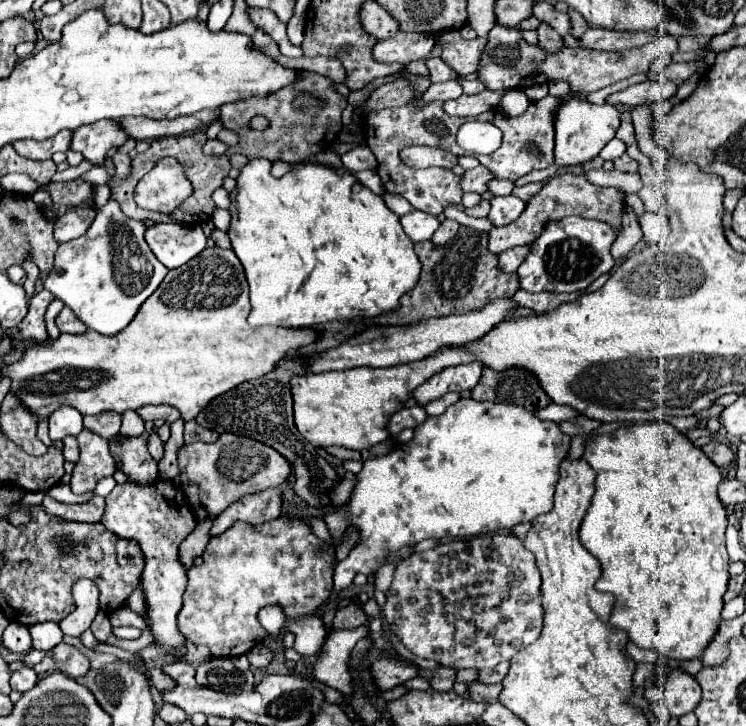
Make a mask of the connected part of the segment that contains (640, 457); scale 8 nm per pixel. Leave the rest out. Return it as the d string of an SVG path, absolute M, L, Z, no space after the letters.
M664 421L638 423L622 427L612 435L600 435L588 441L582 459L596 471L596 493L592 507L582 517L578 537L602 563L602 577L596 589L610 591L616 597L610 623L626 631L634 645L654 649L662 657L678 661L702 657L720 627L722 595L730 579L724 535L728 513L718 499L720 469Z

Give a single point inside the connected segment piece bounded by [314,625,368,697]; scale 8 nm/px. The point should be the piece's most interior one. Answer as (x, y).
(331, 669)

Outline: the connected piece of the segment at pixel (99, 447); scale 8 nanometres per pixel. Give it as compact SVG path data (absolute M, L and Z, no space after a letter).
M82 431L78 435L78 445L80 445L80 459L72 471L72 493L82 495L88 491L94 491L96 483L102 477L108 477L116 471L114 457L108 451L108 441L98 439L92 431Z

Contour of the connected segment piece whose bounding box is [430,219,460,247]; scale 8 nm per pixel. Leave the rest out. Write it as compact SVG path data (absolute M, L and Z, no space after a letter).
M446 219L440 227L438 227L438 231L432 235L432 243L434 243L434 247L442 247L442 245L446 245L450 239L454 239L454 235L458 233L458 229L460 229L460 225L456 223L456 221L450 221L450 219Z

